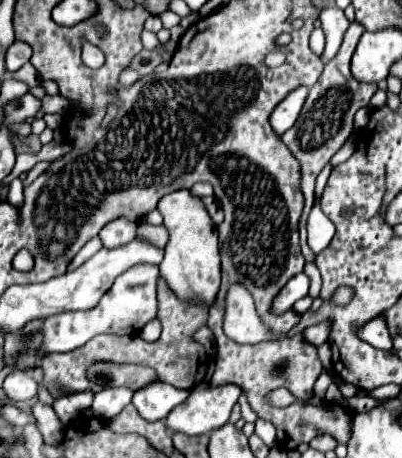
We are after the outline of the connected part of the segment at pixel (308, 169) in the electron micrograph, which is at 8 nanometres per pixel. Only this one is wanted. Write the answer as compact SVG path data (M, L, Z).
M356 22L350 24L350 28L344 34L344 42L338 50L338 54L324 66L322 76L318 78L318 82L310 88L310 94L304 102L304 108L300 112L300 118L296 120L296 126L292 126L284 136L282 142L288 146L288 150L294 154L294 158L300 162L300 188L306 200L302 218L300 218L300 246L302 246L302 254L306 258L306 262L314 260L314 252L310 250L308 242L306 242L306 220L310 214L310 208L314 206L314 182L318 172L324 168L324 164L342 148L342 144L348 140L348 136L352 134L354 128L354 114L368 106L370 98L374 96L374 92L378 90L376 84L362 84L358 82L352 72L350 72L350 58L354 54L354 48L362 36L364 28L358 26Z

